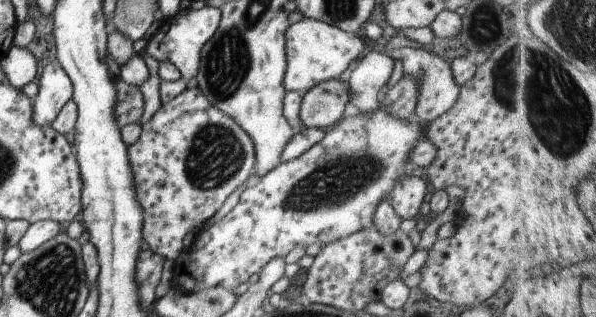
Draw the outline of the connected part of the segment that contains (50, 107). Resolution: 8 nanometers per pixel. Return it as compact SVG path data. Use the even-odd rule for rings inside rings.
M55 61L53 64L47 64L41 73L39 86L38 95L32 100L34 120L37 126L50 125L72 99L72 82L61 65Z

